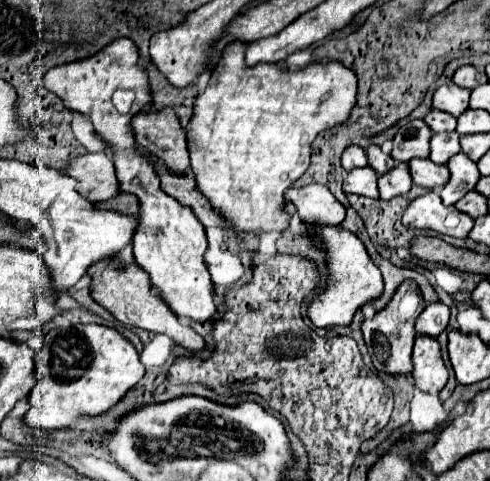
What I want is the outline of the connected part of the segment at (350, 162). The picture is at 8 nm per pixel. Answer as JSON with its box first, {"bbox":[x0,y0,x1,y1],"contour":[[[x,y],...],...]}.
{"bbox":[341,146,367,170],"contour":[[[349,146],[345,148],[343,156],[341,156],[341,164],[345,170],[351,170],[351,168],[357,168],[357,166],[367,166],[367,156],[365,156],[365,148],[363,146]]]}

